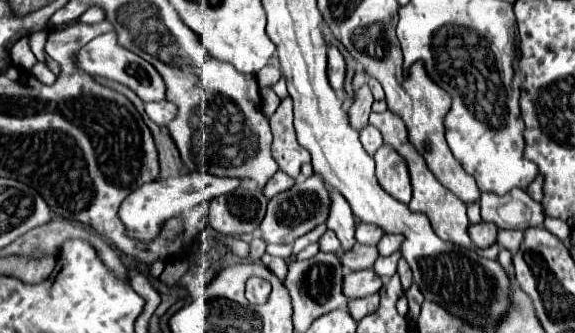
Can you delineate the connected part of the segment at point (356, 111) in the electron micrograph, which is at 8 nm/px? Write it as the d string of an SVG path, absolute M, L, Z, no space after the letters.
M367 84L357 92L357 98L355 102L351 104L351 108L347 110L347 116L349 116L349 124L355 128L355 130L363 130L367 126L367 118L371 114L371 104L373 104L373 96L367 88Z

